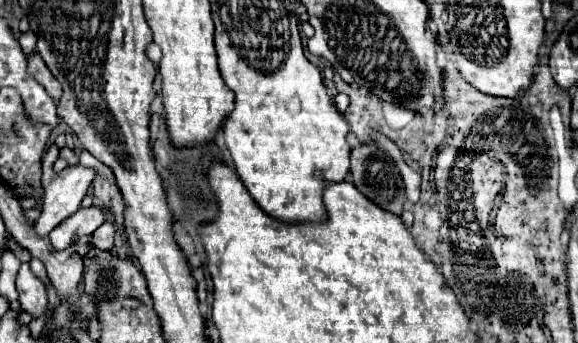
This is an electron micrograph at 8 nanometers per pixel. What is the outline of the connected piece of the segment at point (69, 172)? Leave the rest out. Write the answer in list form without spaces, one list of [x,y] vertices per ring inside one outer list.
[[[67,166],[61,172],[43,170],[43,212],[35,224],[37,234],[47,236],[55,226],[75,214],[95,178],[95,168]]]

